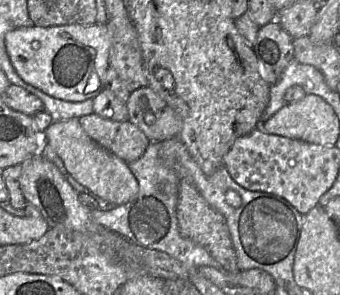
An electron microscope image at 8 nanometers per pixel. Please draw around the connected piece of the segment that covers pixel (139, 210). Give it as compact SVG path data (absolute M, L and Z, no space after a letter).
M148 141L144 153L135 161L127 163L138 182L137 194L127 203L108 211L90 211L90 217L99 226L109 229L129 242L156 251L188 266L188 268L212 267L225 271L201 246L183 238L178 228L176 206L180 176L166 165L159 156L160 143Z

